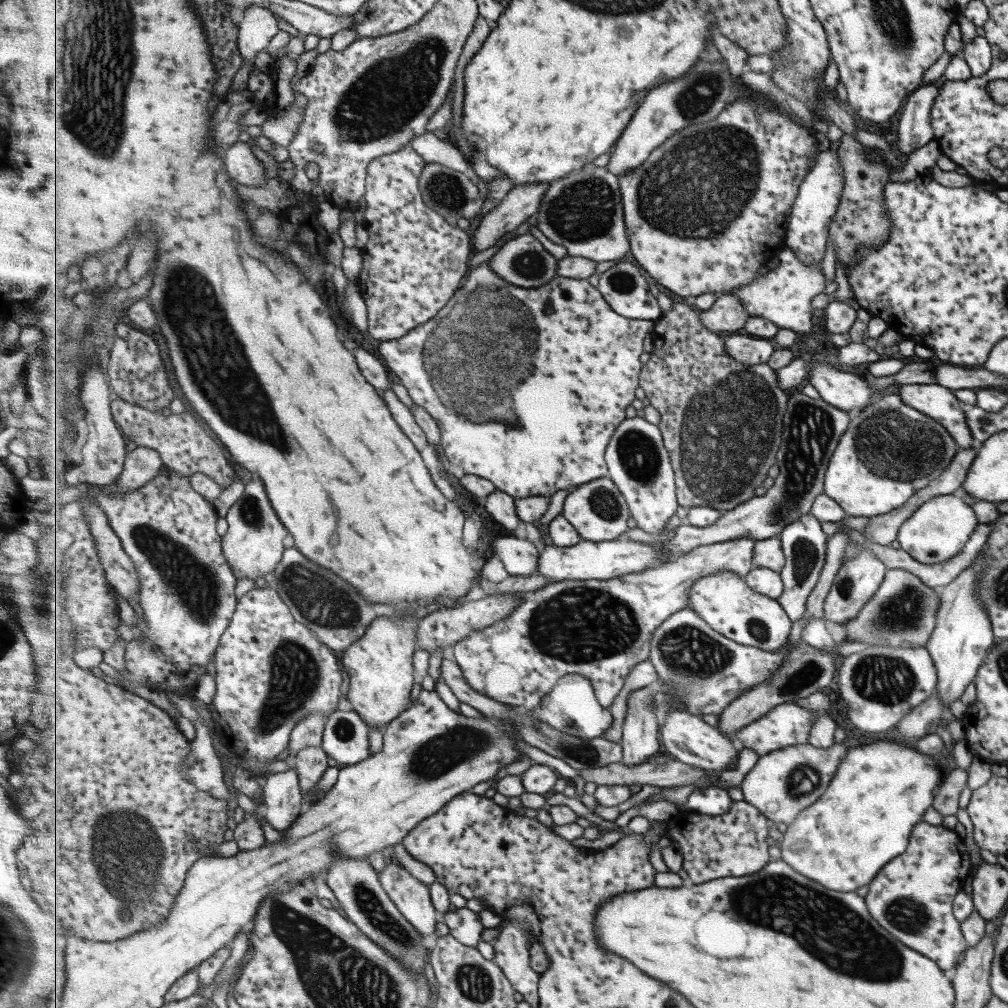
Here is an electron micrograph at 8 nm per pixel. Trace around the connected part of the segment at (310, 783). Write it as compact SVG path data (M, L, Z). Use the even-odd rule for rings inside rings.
M309 746L293 758L292 765L299 770L300 786L303 793L312 792L329 770L329 755L321 747Z

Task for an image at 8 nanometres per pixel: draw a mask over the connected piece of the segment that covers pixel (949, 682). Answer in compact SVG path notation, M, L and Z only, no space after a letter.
M984 545L971 564L951 583L938 591L941 604L935 612L935 628L924 646L935 666L937 685L934 692L945 707L959 700L965 686L974 679L981 661L996 641L991 632L989 618L985 614L985 606L979 602L977 592L974 590L974 582L978 582L982 568L987 565L982 554L984 554Z

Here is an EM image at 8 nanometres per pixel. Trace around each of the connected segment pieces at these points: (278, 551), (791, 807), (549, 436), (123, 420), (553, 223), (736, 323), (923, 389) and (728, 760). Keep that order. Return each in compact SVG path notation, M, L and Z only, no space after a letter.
M254 476L245 485L242 496L230 508L226 521L229 528L223 537L224 554L236 576L246 577L256 584L256 580L263 579L267 573L275 574L286 552L283 540L290 532L272 505L264 480Z
M808 742L783 747L762 756L739 785L744 800L755 805L769 820L789 826L827 790L845 754L843 743L817 748Z
M491 257L470 270L463 286L448 302L448 306L433 317L428 323L414 328L404 338L379 341L378 351L382 355L390 370L400 379L401 383L411 395L414 402L425 408L441 428L441 447L444 454L457 473L474 474L491 480L497 489L514 496L516 499L531 496L553 496L559 490L580 487L582 484L609 476L606 451L617 428L627 419L625 410L633 404L635 390L640 386L640 374L644 363L641 354L645 352L645 339L656 328L657 320L630 319L617 313L598 287L591 286L587 279L575 277L555 276L544 287L523 288L515 286L495 274L489 268Z
M116 395L111 400L111 408L115 422L127 441L133 440L137 446L156 449L166 466L179 470L189 477L197 472L207 474L223 488L229 486L237 478L233 468L229 470L227 450L223 450L223 446L207 432L207 428L191 412L184 411L163 416L161 411L151 411L137 404L129 403Z
M592 163L551 184L536 215L537 226L549 240L565 246L569 256L611 262L632 252L623 210L620 177Z
M730 293L718 295L714 305L709 310L701 311L700 314L701 320L705 322L705 328L727 334L741 328L745 329L750 318L747 309L741 305L741 300Z
M894 384L905 405L937 421L953 437L958 448L978 445L965 423L962 402L939 384Z
M676 708L666 715L665 723L660 727L660 736L665 750L692 767L705 770L731 770L739 760L740 746L738 742L723 733L717 726L709 726L701 716Z

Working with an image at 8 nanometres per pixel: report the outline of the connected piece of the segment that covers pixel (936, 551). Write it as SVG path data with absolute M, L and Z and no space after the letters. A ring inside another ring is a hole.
M959 493L935 496L923 504L905 520L898 529L896 540L900 550L921 564L937 564L947 560L961 551L978 522L970 508Z

